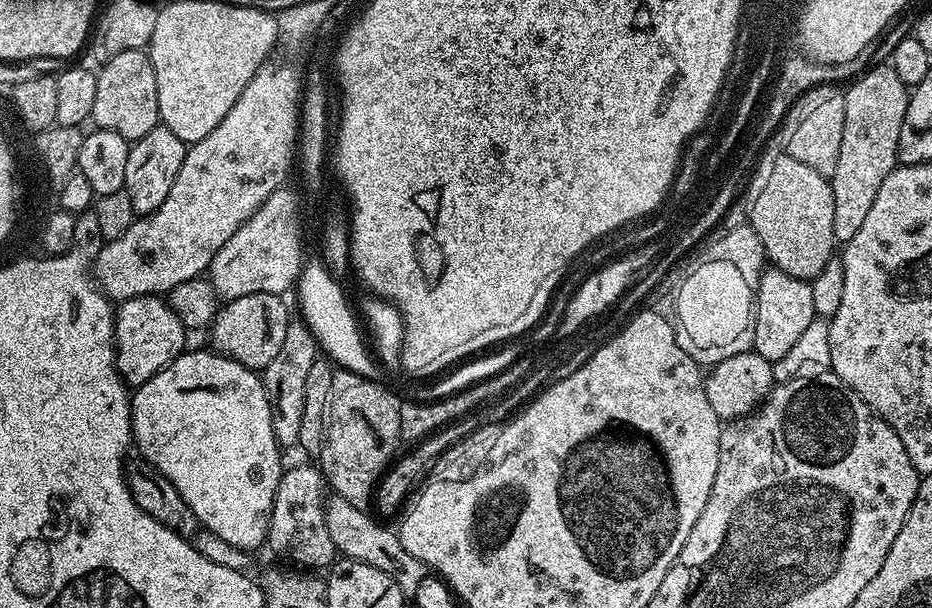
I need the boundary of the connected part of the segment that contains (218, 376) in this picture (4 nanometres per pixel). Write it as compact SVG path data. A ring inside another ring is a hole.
M185 350L181 352L177 360L170 362L162 371L154 374L154 378L150 378L150 382L146 382L142 387L131 393L134 448L135 451L140 451L148 459L145 461L151 467L161 472L166 478L170 478L170 482L174 482L174 486L178 490L178 494L182 494L186 506L190 506L190 510L194 510L201 529L213 532L215 536L222 538L222 542L226 542L232 548L253 550L252 548L258 547L259 544L263 545L268 538L268 523L274 506L274 494L278 490L278 482L282 471L282 463L280 464L282 449L274 438L272 407L264 389L263 379L253 369L242 366L242 362L232 360L228 356L222 356L215 350L207 351L191 352L191 350Z

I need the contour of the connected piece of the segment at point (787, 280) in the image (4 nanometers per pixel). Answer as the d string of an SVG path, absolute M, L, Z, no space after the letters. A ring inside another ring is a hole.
M774 267L761 272L756 291L756 325L752 339L752 347L759 356L773 362L782 358L814 319L817 319L817 314L809 281L799 280Z

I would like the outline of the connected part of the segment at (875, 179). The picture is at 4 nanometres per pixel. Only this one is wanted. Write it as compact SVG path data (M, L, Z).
M887 63L880 64L877 68L869 67L863 74L855 77L847 88L842 96L842 146L838 150L838 166L834 166L834 174L830 178L834 194L834 234L840 242L846 242L854 238L854 234L858 234L866 214L870 214L870 206L874 206L874 198L878 198L878 190L882 190L882 182L886 182L886 174L890 174L898 166L898 134L902 134L902 118L906 118L910 95L909 85L904 84L902 78L898 78L898 74L894 74Z

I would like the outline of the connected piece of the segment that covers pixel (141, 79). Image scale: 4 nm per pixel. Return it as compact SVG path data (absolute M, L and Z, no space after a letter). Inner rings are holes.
M122 50L106 63L99 65L96 72L98 82L91 123L97 128L114 130L129 142L135 142L160 124L158 110L158 82L154 78L152 59L144 50Z

